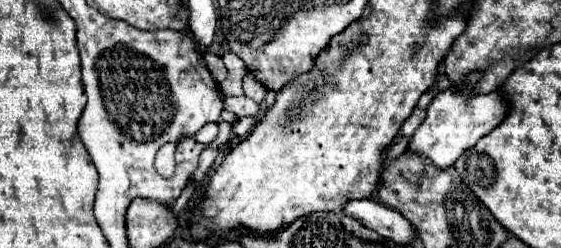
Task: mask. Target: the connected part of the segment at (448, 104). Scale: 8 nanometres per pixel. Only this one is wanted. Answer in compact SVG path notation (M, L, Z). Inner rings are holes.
M453 87L445 89L445 91L437 93L437 97L427 107L427 117L417 127L405 153L411 153L411 155L415 153L419 157L429 159L435 167L447 169L457 161L457 157L465 149L473 147L483 135L487 135L501 123L501 119L505 117L505 109L507 109L507 105L497 95L497 91L489 93L489 95L473 95L471 99L465 99Z

